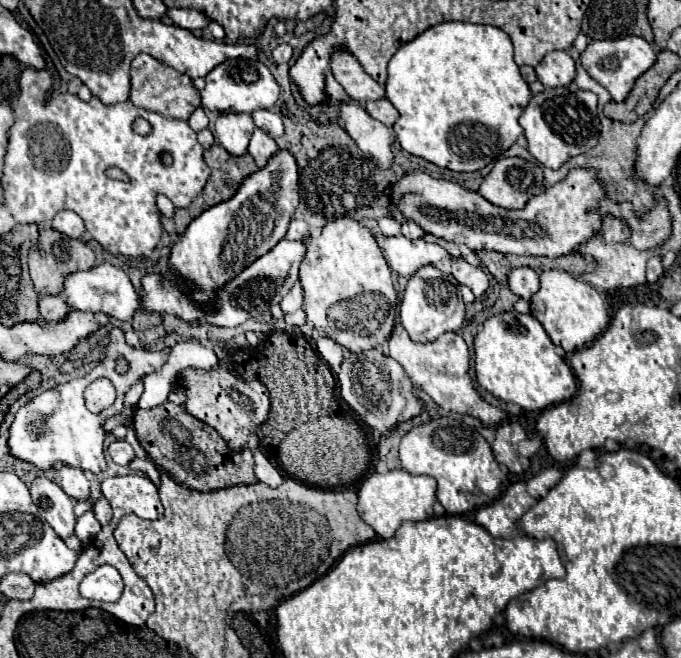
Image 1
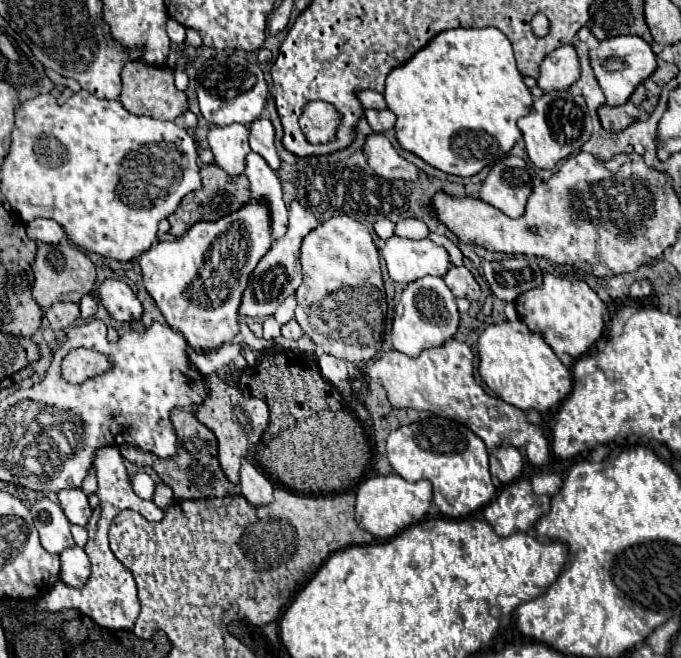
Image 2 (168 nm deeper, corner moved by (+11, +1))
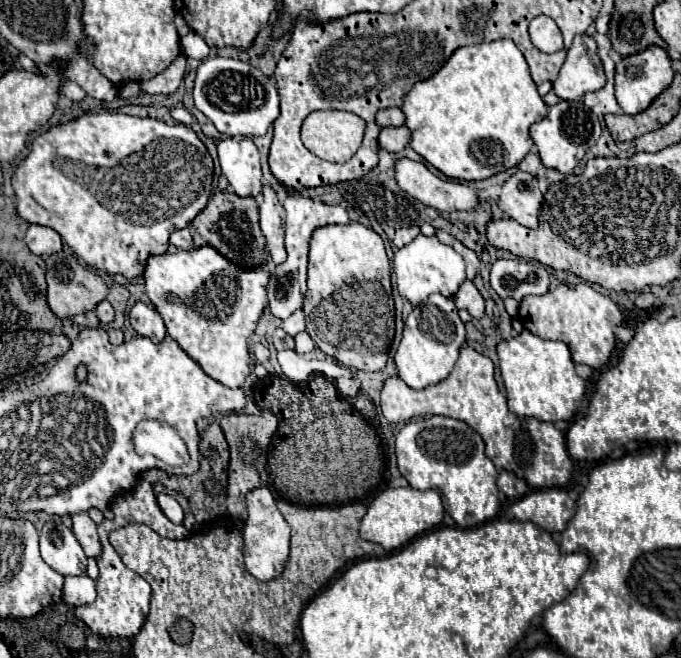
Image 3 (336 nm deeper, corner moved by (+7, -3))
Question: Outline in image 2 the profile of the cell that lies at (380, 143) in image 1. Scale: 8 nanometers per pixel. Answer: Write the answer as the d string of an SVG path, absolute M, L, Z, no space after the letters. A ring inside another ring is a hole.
M373 133L365 143L365 155L373 171L385 179L415 181L421 175L421 169L403 159L385 135Z

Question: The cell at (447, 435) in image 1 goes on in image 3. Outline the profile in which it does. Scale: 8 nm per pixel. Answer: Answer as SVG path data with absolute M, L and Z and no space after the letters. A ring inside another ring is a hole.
M425 417L417 423L405 423L397 435L395 455L409 485L419 491L435 489L441 493L445 511L459 527L477 527L497 515L497 469L485 455L483 439L467 423L449 417Z

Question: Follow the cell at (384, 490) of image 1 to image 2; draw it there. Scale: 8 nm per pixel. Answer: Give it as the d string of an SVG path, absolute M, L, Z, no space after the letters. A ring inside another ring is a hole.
M397 473L387 475L387 477L377 475L359 485L355 519L357 519L359 527L369 531L373 537L391 539L397 533L401 533L405 527L419 523L427 515L427 511L431 507L431 499L433 499L433 489L431 489L431 483L425 479L417 481L417 483L409 483L403 477L399 477Z

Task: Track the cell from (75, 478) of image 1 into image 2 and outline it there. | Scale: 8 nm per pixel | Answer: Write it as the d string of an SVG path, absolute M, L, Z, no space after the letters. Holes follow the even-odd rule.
M65 489L65 491L59 491L57 497L59 497L61 509L67 515L67 519L73 525L85 527L87 521L89 521L89 515L91 515L91 507L87 503L87 495L81 489Z

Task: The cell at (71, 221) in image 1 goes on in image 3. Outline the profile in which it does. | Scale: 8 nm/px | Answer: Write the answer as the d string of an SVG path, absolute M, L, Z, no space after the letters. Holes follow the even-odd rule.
M29 225L25 243L35 255L51 255L61 251L61 235L43 225Z

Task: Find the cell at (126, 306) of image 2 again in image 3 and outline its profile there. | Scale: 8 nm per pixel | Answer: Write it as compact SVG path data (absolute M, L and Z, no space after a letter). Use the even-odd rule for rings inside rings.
M137 301L133 305L133 309L129 313L129 321L131 321L131 327L139 335L151 337L151 341L161 341L165 337L165 325L163 325L161 315L141 301Z

